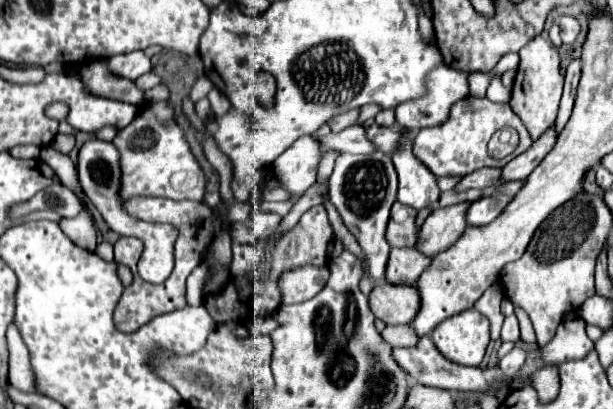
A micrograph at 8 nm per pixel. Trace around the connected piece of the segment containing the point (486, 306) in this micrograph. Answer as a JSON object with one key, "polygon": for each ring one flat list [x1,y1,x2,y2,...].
{"polygon":[[490,286,474,304,476,310,480,310,488,320,490,320,490,334,492,340,500,340,500,326,504,322,504,316,500,314,500,302,502,302,502,294,500,290,496,290,494,286]]}

